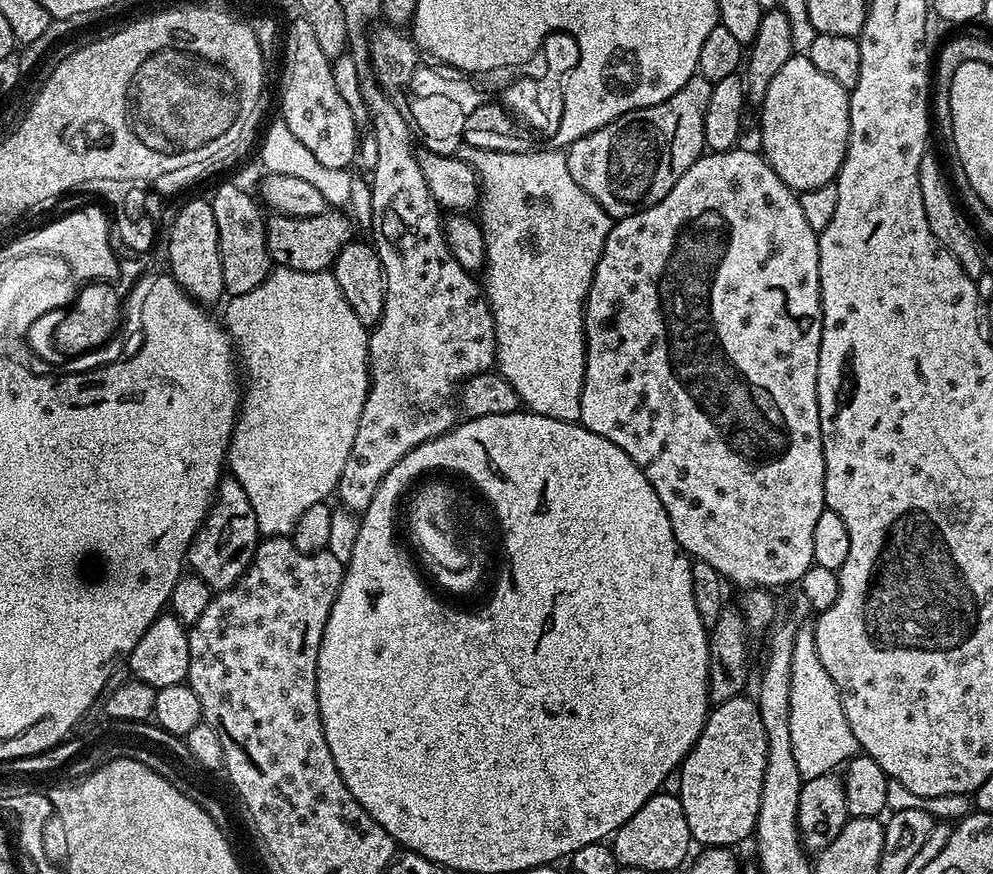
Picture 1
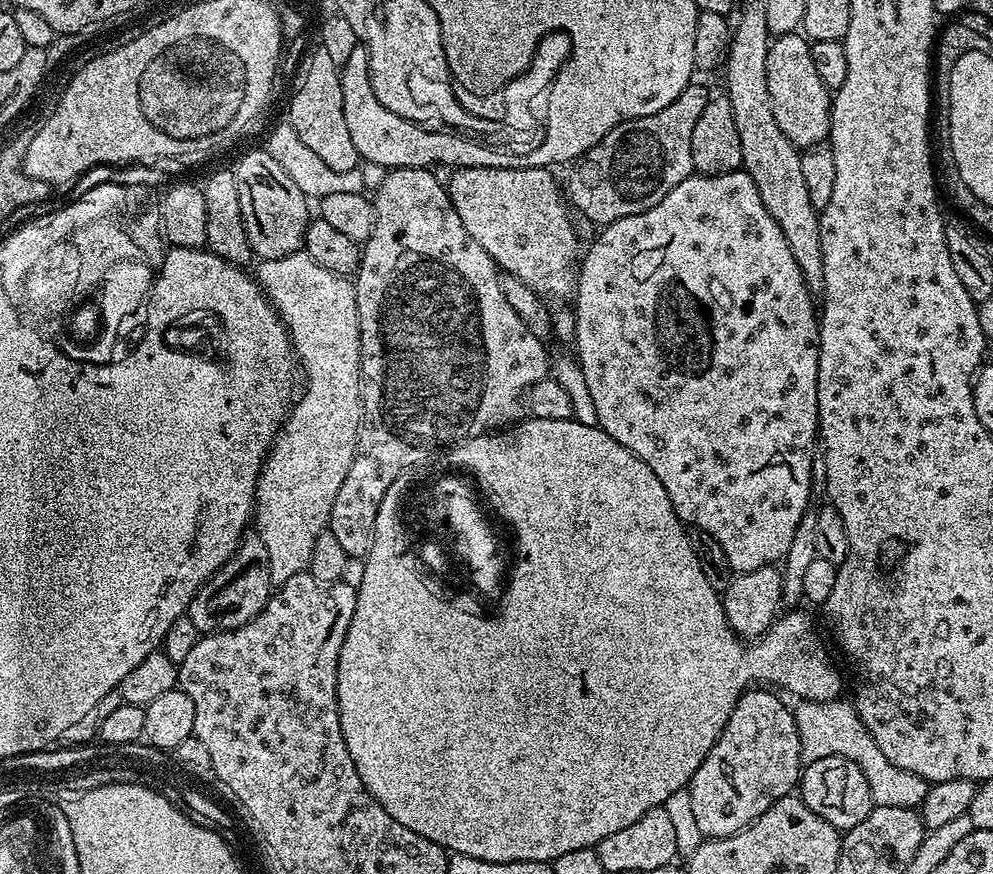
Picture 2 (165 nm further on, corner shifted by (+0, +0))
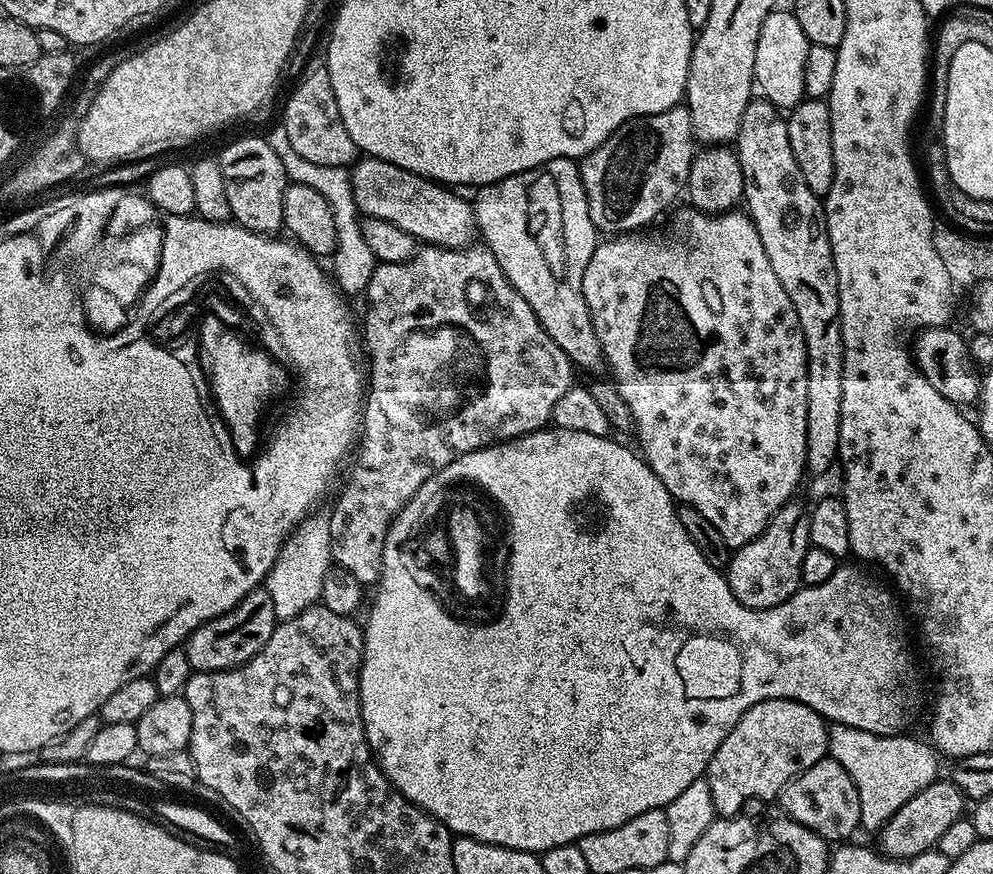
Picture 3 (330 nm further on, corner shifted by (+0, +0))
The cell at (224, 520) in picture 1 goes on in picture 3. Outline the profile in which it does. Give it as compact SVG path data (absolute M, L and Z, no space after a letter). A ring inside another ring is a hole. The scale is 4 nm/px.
M261 586L250 590L250 594L246 594L246 598L242 598L242 602L238 602L238 606L234 606L226 614L198 626L198 630L188 635L182 647L186 658L190 658L193 672L230 670L254 658L254 654L258 654L258 650L262 650L266 642L270 642L270 634L274 634L277 623L274 602L267 587Z

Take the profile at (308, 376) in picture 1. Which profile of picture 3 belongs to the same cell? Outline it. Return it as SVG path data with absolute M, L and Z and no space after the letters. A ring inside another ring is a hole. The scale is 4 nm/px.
M327 515L308 516L286 538L274 566L268 572L266 587L274 602L277 621L290 620L319 601L326 570L333 568L330 550L330 522Z

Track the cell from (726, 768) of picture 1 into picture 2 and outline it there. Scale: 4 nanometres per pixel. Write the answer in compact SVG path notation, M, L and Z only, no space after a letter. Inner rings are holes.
M760 686L742 693L734 710L730 710L730 718L722 734L714 742L710 754L706 754L706 758L702 758L702 766L694 770L687 789L698 830L704 838L717 840L738 834L753 824L763 812L770 810L770 806L778 798L789 795L800 783L802 757L796 718L793 709L787 708L775 694L777 695L775 691Z

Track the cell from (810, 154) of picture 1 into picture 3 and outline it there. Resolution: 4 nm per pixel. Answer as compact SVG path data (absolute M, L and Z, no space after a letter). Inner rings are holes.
M774 10L762 22L762 34L758 34L758 50L754 50L754 78L758 92L763 99L781 110L791 110L799 106L806 97L806 54L808 39L802 34L802 26L798 26L795 11L780 12Z

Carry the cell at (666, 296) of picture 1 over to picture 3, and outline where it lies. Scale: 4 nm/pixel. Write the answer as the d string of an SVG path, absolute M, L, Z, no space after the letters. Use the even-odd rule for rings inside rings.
M731 210L720 212L716 215L705 215L699 211L693 211L692 217L684 224L684 240L688 244L675 244L672 240L655 240L648 234L616 234L605 242L597 243L594 254L590 254L590 263L586 265L586 274L582 274L582 294L586 298L586 306L590 306L590 318L594 322L594 330L598 334L598 342L604 351L604 363L607 371L612 371L611 379L615 381L616 390L621 395L622 401L630 408L630 414L636 423L634 431L635 438L640 439L639 451L645 460L654 470L654 474L666 486L666 490L671 494L677 505L689 504L694 506L714 525L714 530L722 534L722 538L728 543L729 549L735 550L746 546L756 536L762 534L762 530L768 524L768 519L777 512L784 504L793 499L796 487L800 484L800 479L806 476L806 346L804 345L804 335L798 322L798 314L794 314L794 302L790 302L786 290L782 290L782 282L778 282L778 277L774 275L774 270L770 270L770 258L766 258L766 250L762 250L762 238L758 238L758 230L754 226L752 217L747 211Z

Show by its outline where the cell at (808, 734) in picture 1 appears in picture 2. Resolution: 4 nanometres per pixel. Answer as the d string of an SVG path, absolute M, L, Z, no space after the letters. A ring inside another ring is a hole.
M844 698L806 700L797 705L794 708L794 715L800 739L800 755L805 761L831 756L852 760L855 764L859 764L862 774L866 774L866 782L870 786L875 807L902 806L919 809L930 787L928 781L910 770L894 766L894 762L890 762L890 758L886 758L886 754L878 750L878 742L870 738L870 730L866 730L862 718L849 701L847 704Z

